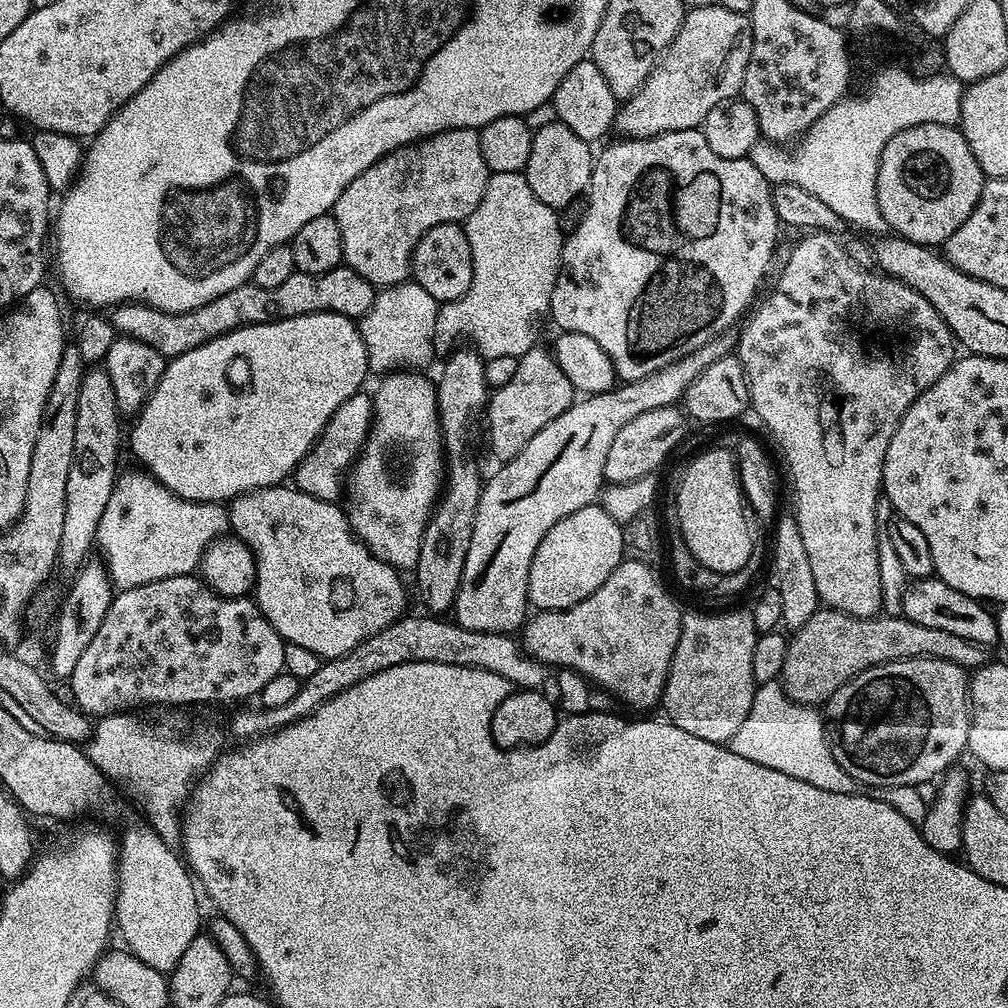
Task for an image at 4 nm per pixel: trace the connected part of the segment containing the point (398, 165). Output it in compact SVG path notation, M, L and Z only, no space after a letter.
M451 128L415 144L395 148L374 162L374 166L362 170L362 174L338 194L338 202L330 215L338 222L338 230L342 230L343 263L362 274L373 286L390 288L393 284L405 283L412 271L412 251L422 234L434 230L434 226L460 224L474 214L478 202L482 202L482 194L486 194L489 175L486 158L482 158L480 133L475 128Z

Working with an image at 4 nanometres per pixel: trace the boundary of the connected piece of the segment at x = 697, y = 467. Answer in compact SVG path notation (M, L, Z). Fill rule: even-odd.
M712 448L694 457L676 492L676 520L680 523L677 524L678 531L686 546L690 546L690 554L694 554L702 566L710 566L710 570L721 576L742 570L754 560L748 518L735 455L729 449L727 452L724 448Z

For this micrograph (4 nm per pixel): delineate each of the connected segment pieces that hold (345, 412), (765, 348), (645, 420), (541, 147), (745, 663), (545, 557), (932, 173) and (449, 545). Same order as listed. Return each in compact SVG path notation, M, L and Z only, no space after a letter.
M364 390L355 392L350 399L342 402L342 406L338 406L338 410L334 410L320 439L309 450L304 461L296 465L294 484L300 491L319 500L336 502L341 499L342 477L363 448L368 429L372 426L372 396L366 393Z
M812 230L801 236L804 237L789 250L768 296L761 295L747 313L743 321L744 329L738 332L734 352L740 357L742 370L746 374L751 411L756 411L757 418L768 427L769 434L776 439L776 444L788 463L788 476L792 479L793 490L796 491L794 515L802 534L802 546L806 546L806 558L810 558L810 571L814 573L814 586L818 586L821 605L865 620L868 616L877 615L884 603L884 583L880 577L878 550L881 533L876 532L876 503L882 500L886 446L890 446L890 438L894 438L898 422L902 422L906 410L910 410L918 394L934 386L934 382L938 382L938 378L946 374L953 360L957 359L958 348L952 332L938 314L938 310L934 310L934 306L930 306L930 302L926 302L926 298L922 298L918 290L906 286L893 276L885 276L879 270L865 270L856 265L847 257L843 243L831 232Z
M679 407L655 408L646 410L646 414L638 414L614 438L610 445L610 454L606 454L604 480L609 485L632 483L644 475L657 471L656 467L676 448L676 443L684 436L684 420L686 416Z
M551 122L538 127L532 133L530 142L530 158L526 162L523 173L526 182L530 182L530 190L546 202L546 206L562 210L567 204L581 199L582 194L589 191L592 183L592 165L594 163L593 145L587 140L578 138L570 126L559 122Z
M751 611L703 616L692 612L680 621L678 646L672 655L662 697L663 715L678 730L724 746L738 734L757 690L752 670L758 631Z
M596 502L587 504L582 510L574 510L574 514L550 526L550 534L546 534L538 550L534 550L534 562L530 562L528 575L529 605L536 610L574 606L590 598L623 559L622 524Z
M922 124L910 126L890 142L882 150L882 158L878 162L878 178L876 179L876 197L878 198L878 210L882 214L885 225L895 235L905 236L915 244L927 244L940 246L978 206L982 186L985 182L984 171L978 166L978 158L970 150L963 132L959 127L951 124Z
M460 346L447 353L448 361L435 381L436 409L440 415L439 435L446 453L446 479L436 506L420 539L418 562L414 569L416 588L429 613L451 613L458 594L460 575L466 566L466 550L470 550L470 534L474 530L474 514L478 514L478 498L482 487L480 468L468 451L472 448L472 420L481 419L490 399L483 356L471 346Z

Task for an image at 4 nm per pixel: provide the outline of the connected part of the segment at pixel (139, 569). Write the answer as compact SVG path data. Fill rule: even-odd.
M136 470L140 472L123 473L122 478L117 479L116 489L110 494L110 502L108 503L108 512L102 514L102 522L98 522L98 530L96 531L95 547L100 548L99 555L102 557L102 563L108 570L108 577L112 580L112 587L116 590L142 586L146 582L154 582L162 578L170 578L171 576L186 576L195 573L200 566L200 560L204 557L204 551L213 544L215 540L221 539L229 531L228 527L228 509L224 504L199 504L193 500L186 498L178 498L166 486L162 486L162 482L158 482L149 476L147 471Z

